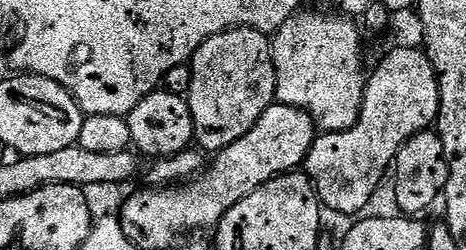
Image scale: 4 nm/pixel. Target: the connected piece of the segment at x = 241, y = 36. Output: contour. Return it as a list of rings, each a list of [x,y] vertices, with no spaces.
[[[229,28],[228,31],[202,42],[190,61],[192,77],[186,97],[194,122],[195,143],[205,153],[215,154],[228,148],[242,134],[250,130],[266,114],[266,110],[276,99],[275,62],[272,61],[272,40],[257,28]]]

